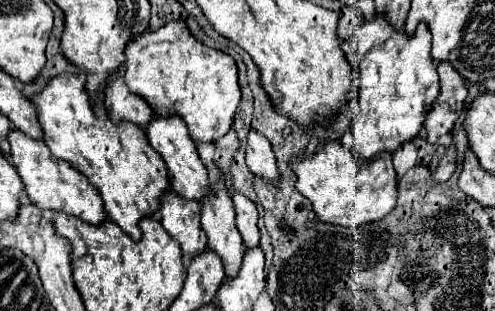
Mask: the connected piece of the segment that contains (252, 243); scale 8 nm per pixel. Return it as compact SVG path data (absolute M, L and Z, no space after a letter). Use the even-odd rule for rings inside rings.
M233 194L233 204L235 204L235 224L243 236L243 246L257 248L259 246L259 228L257 228L255 204L249 198L245 198L243 194Z

